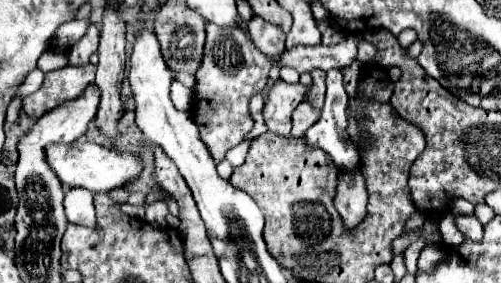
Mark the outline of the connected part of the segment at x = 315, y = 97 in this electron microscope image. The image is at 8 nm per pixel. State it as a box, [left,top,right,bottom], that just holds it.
[304,69,326,103]

